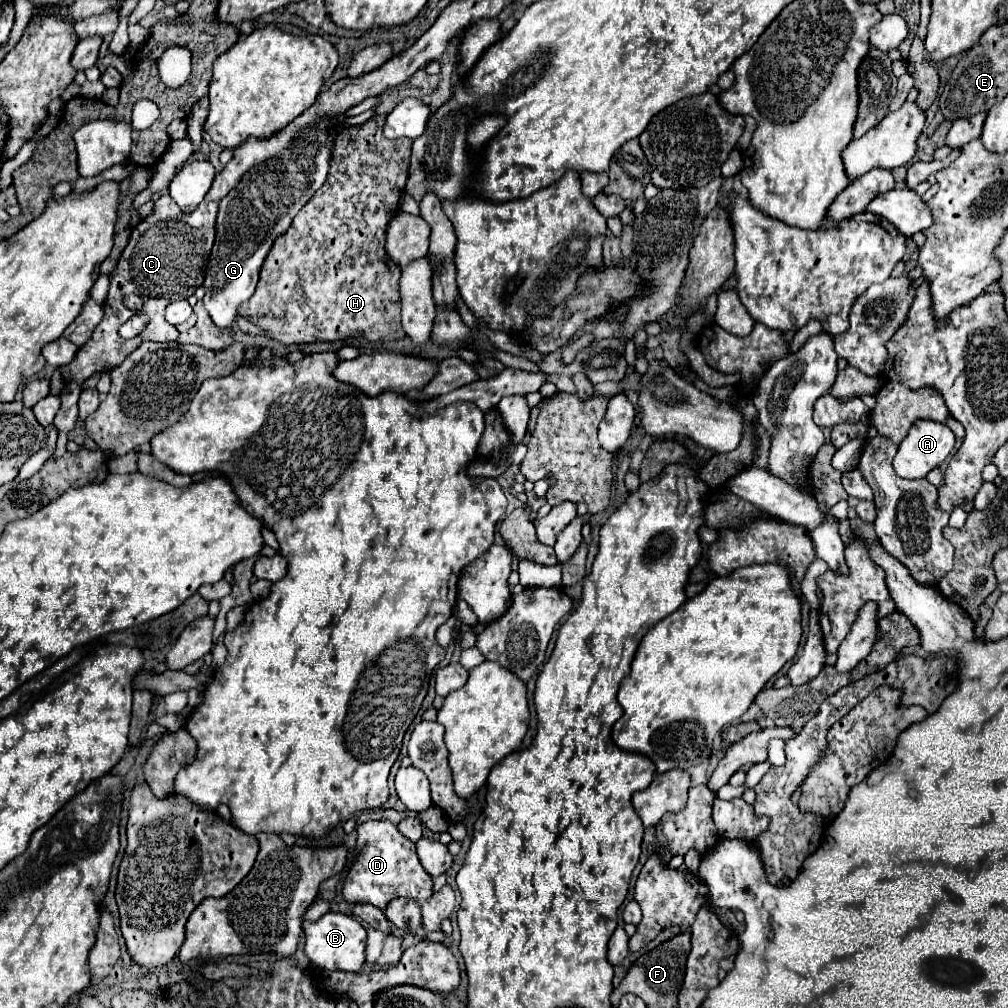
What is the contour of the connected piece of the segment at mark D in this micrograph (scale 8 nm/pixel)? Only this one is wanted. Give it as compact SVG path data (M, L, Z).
M365 821L357 827L357 861L343 883L343 897L349 903L369 903L385 909L391 899L407 897L427 901L433 893L433 879L421 867L415 843L405 839L391 821Z

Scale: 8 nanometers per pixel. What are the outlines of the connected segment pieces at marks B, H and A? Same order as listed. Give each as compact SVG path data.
M325 913L317 921L305 921L303 923L303 933L305 933L305 955L319 965L325 971L349 971L349 973L359 973L363 963L365 963L365 941L367 941L367 931L365 927L343 913Z
M375 115L369 121L355 125L355 127L347 127L345 131L341 131L337 135L335 147L333 147L333 157L331 157L331 171L329 171L329 177L325 181L325 187L321 187L321 191L317 191L317 195L311 197L311 201L293 219L287 233L283 233L273 243L273 249L269 251L269 257L263 263L255 295L249 301L241 303L241 307L237 309L237 313L241 317L245 317L247 321L265 329L269 333L269 339L275 339L283 345L301 345L301 343L315 343L315 341L337 341L337 339L359 339L359 337L367 339L367 341L389 341L389 339L403 339L405 337L405 331L401 327L401 297L399 297L401 269L395 263L391 263L387 257L385 231L387 231L387 225L393 219L393 215L397 215L397 211L399 211L399 199L403 195L407 175L409 175L407 171L409 171L409 155L411 155L411 143L413 141L411 139L399 139L399 141L385 139L383 125L385 125L385 115Z
M921 419L899 443L893 459L895 473L903 479L921 479L947 459L953 445L955 435L947 425Z

